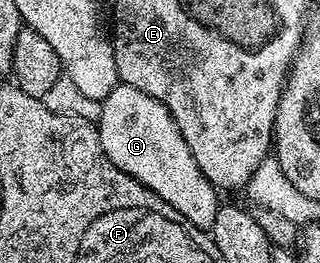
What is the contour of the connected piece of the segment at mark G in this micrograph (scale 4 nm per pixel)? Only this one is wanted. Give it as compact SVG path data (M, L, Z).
M125 84L110 91L100 105L98 132L102 151L106 151L110 163L170 203L196 229L211 230L221 198L216 198L216 186L208 182L198 163L194 163L194 155L190 155L190 147L186 147L186 139L182 139L182 131L178 131L178 123L174 123L168 108L146 95L146 91Z

